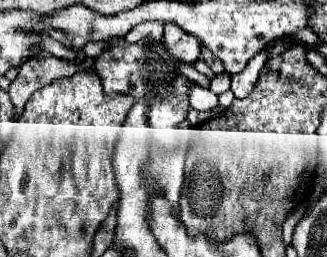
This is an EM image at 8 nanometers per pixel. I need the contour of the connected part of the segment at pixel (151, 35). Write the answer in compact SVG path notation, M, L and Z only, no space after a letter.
M146 21L140 23L136 29L132 29L132 33L128 33L128 43L140 43L140 41L154 41L160 43L162 41L162 25L156 25L154 21Z

